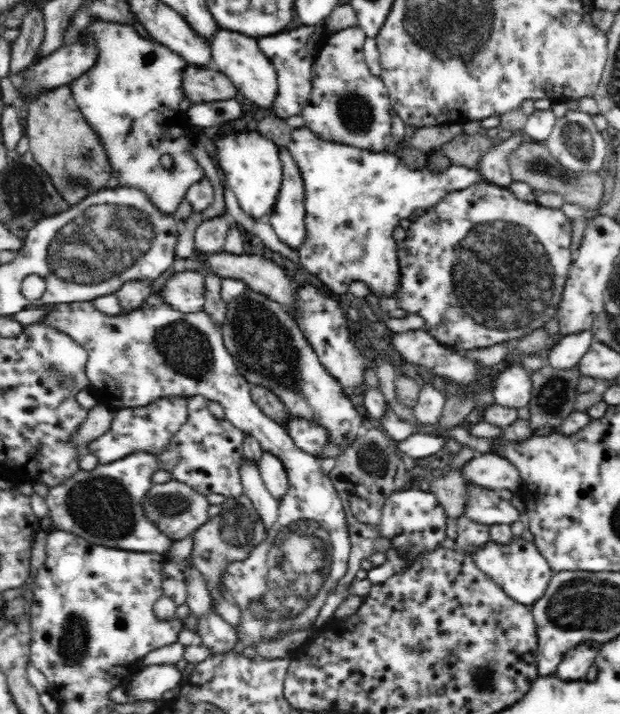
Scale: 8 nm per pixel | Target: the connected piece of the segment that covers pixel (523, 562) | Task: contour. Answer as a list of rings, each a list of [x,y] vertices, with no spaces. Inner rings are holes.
[[[512,537],[510,543],[497,543],[490,539],[482,548],[471,552],[478,567],[506,592],[514,601],[531,607],[546,593],[553,570],[548,561],[539,553],[536,545],[525,538]]]

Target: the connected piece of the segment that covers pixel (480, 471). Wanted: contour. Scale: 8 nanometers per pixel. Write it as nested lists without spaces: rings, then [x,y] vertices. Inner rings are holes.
[[[496,453],[476,454],[459,472],[467,483],[497,492],[514,492],[522,485],[519,470],[507,458]]]

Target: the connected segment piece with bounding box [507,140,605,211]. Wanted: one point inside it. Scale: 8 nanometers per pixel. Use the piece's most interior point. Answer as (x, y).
(531, 162)

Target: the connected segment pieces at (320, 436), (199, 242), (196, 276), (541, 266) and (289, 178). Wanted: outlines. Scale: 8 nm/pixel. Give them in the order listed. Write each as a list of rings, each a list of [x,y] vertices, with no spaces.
[[[296,415],[296,418],[290,418],[288,435],[299,449],[316,456],[320,448],[328,444],[330,431],[324,423],[316,423],[304,415]]]
[[[226,215],[202,221],[195,229],[195,249],[206,254],[223,252],[229,228],[234,225],[235,223],[226,218]]]
[[[186,271],[164,277],[159,300],[180,311],[203,311],[205,304],[205,277],[201,272]]]
[[[486,180],[471,184],[470,187],[462,190],[452,191],[445,194],[437,205],[420,213],[415,221],[412,221],[407,229],[406,239],[400,242],[398,255],[401,273],[401,294],[400,300],[395,305],[408,314],[418,314],[425,322],[425,331],[438,339],[446,346],[457,351],[467,351],[470,349],[481,349],[498,343],[512,342],[519,338],[524,338],[533,330],[541,329],[550,318],[556,316],[560,302],[560,294],[563,293],[564,282],[558,282],[556,274],[568,274],[572,262],[572,224],[570,220],[560,212],[558,208],[544,208],[540,204],[530,204],[530,202],[519,199],[509,188],[501,188],[496,184]]]
[[[281,148],[280,152],[284,180],[277,196],[277,204],[269,214],[269,224],[282,243],[298,250],[306,238],[304,182],[297,162],[287,148]]]

